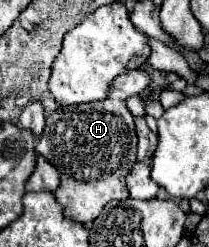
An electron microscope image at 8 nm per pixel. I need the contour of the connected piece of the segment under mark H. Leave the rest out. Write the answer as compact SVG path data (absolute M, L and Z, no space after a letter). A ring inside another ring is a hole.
M140 68L126 72L126 74L120 74L110 84L110 92L104 100L96 100L96 102L88 102L88 104L76 104L76 106L62 106L46 118L46 128L40 136L36 152L42 154L48 162L52 162L58 168L60 186L54 192L54 196L64 206L68 216L72 216L72 220L92 222L102 212L106 202L128 198L126 174L130 172L132 164L136 162L136 142L138 140L136 140L136 128L134 128L132 114L126 108L126 98L132 96L132 94L140 94L142 84L144 84L144 88L148 88L148 82L150 82L148 74Z

